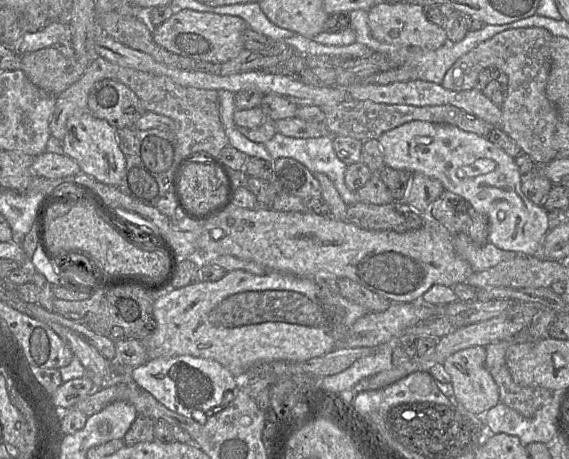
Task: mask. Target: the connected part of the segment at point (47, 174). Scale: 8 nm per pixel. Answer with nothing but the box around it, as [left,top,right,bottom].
[30,152,81,179]

